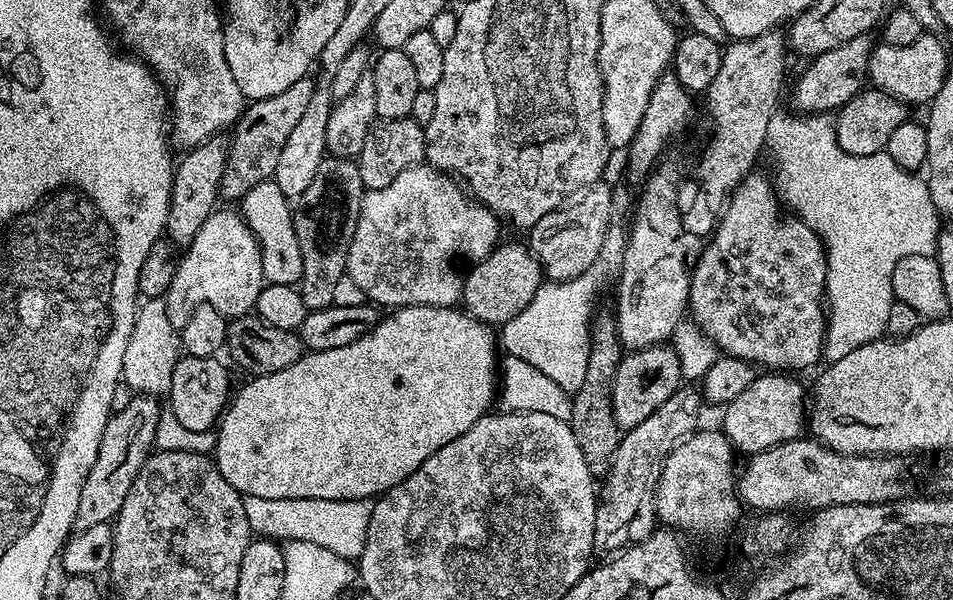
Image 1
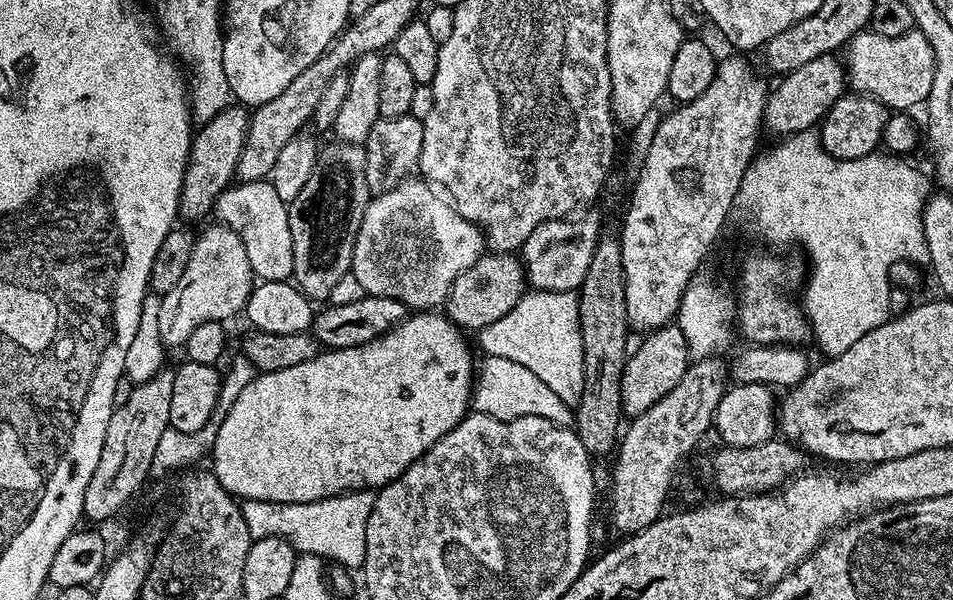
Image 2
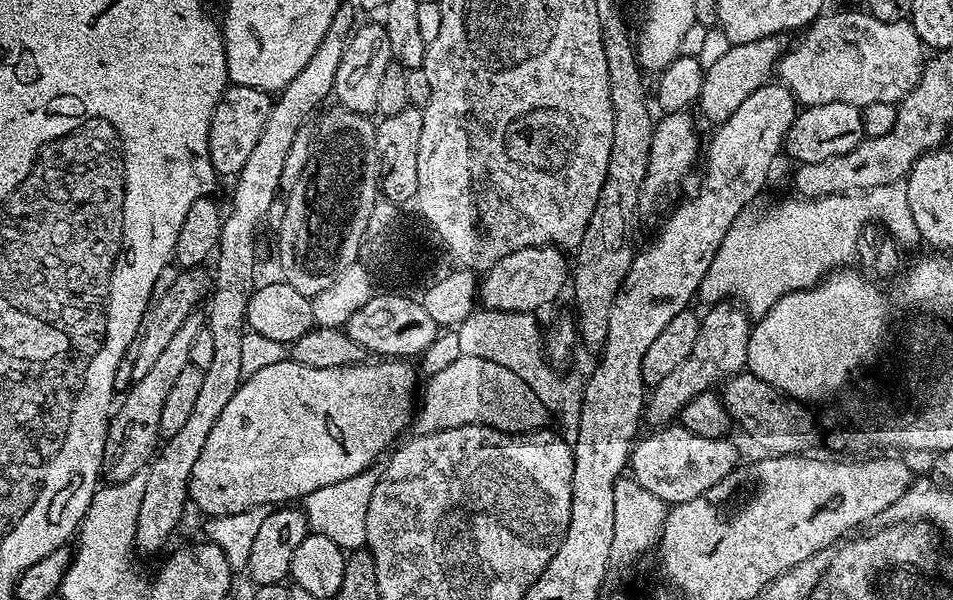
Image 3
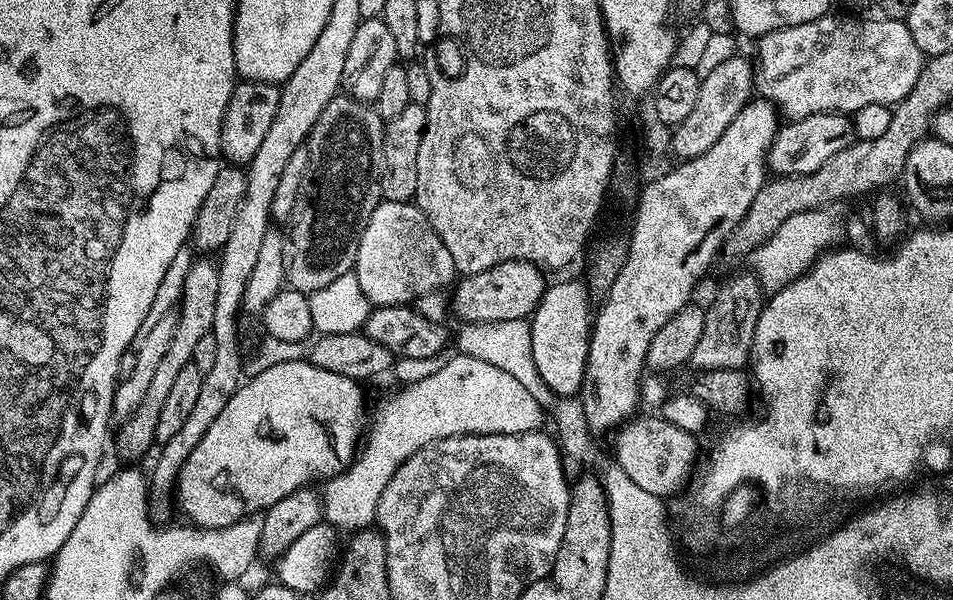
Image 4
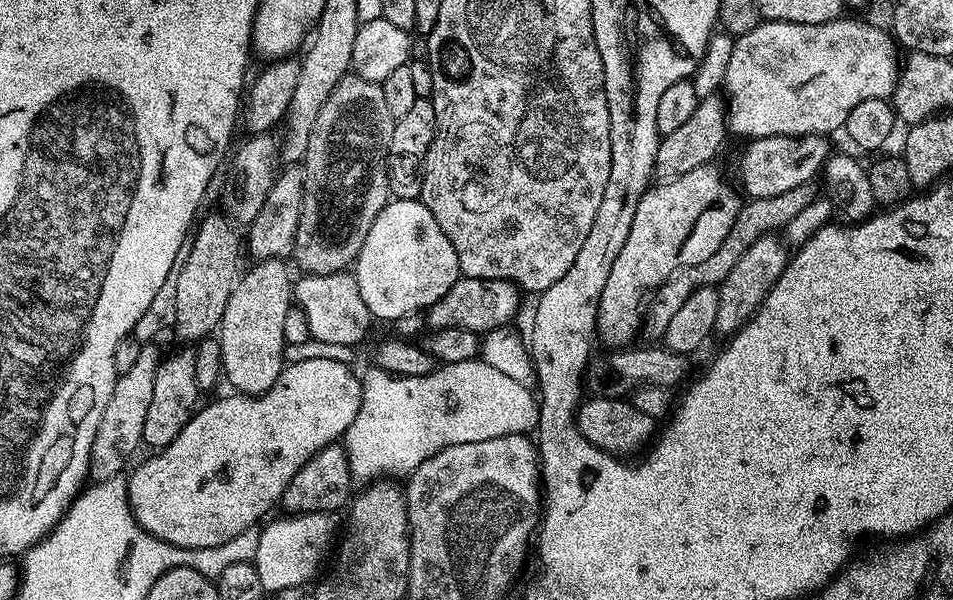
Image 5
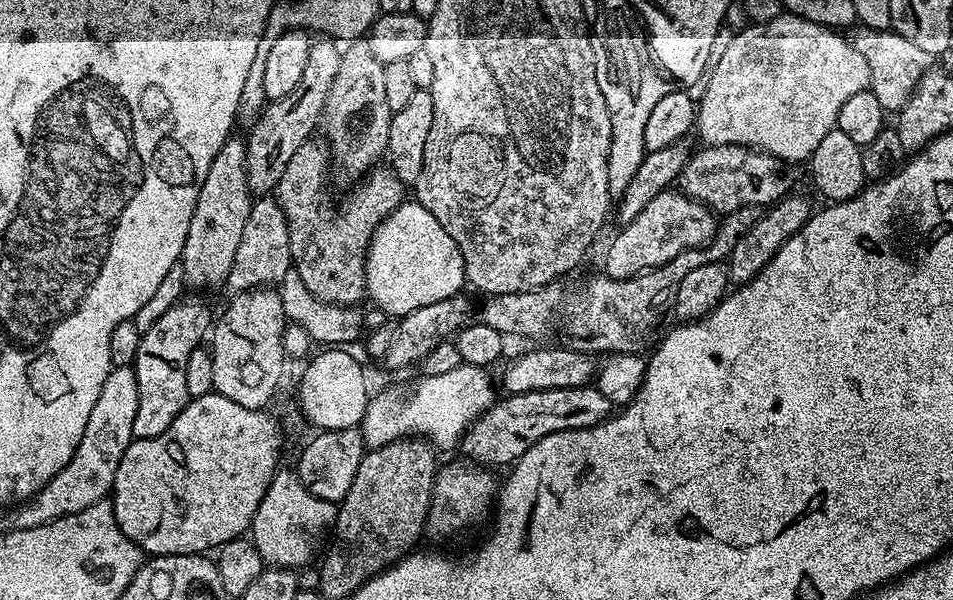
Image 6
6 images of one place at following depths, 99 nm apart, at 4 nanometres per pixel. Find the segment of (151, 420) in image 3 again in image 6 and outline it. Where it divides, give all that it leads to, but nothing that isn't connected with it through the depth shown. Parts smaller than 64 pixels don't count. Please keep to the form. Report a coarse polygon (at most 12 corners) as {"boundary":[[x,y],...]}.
{"boundary":[[229,138],[198,190],[179,262],[191,288],[228,283],[254,196]]}

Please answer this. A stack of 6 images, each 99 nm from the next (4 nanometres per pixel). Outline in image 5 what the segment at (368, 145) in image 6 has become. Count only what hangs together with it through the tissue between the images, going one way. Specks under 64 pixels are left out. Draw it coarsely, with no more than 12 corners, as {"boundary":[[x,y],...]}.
{"boundary":[[344,76],[302,161],[301,273],[355,265],[390,199],[395,125]]}

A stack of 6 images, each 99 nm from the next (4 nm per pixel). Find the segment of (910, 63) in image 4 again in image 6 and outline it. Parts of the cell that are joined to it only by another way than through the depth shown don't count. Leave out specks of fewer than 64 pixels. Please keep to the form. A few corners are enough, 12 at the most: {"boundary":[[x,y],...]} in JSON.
{"boundary":[[781,14],[733,35],[695,135],[808,162],[868,88],[847,35]]}

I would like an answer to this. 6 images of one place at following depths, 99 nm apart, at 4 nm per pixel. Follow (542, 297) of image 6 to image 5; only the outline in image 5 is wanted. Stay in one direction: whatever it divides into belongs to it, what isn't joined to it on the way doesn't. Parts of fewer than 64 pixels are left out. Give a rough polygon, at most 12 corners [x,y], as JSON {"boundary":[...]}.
{"boundary":[[815,183],[749,199],[722,246],[651,293],[645,341],[694,290],[720,285],[750,242],[787,229],[817,199]]}

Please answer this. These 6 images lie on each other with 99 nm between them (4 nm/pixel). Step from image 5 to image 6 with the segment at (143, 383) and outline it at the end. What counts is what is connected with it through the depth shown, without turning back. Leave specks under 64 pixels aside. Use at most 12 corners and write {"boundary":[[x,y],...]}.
{"boundary":[[113,367],[70,462],[19,505],[37,528],[112,491],[138,414],[136,369]]}

